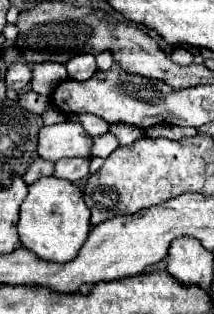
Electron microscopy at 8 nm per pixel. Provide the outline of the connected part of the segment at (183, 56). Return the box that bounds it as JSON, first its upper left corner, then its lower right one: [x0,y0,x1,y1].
[169,47,193,65]

